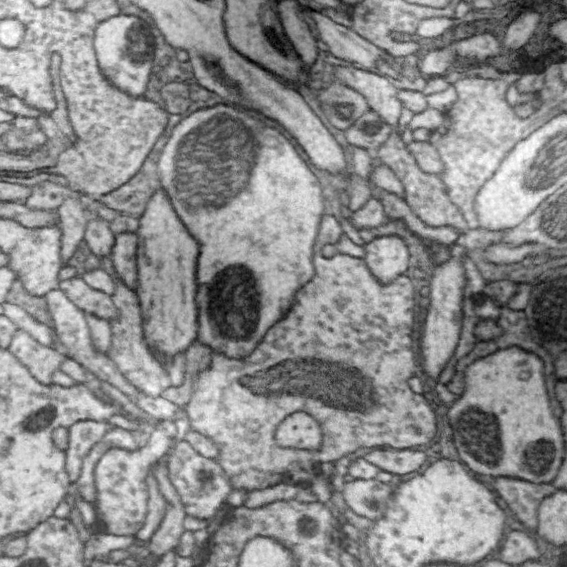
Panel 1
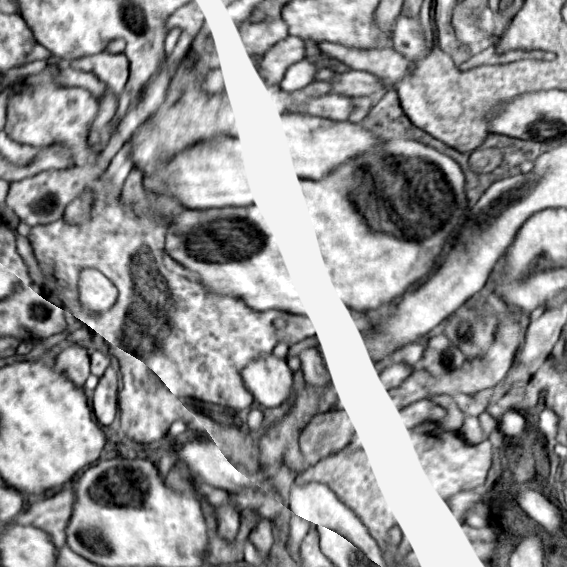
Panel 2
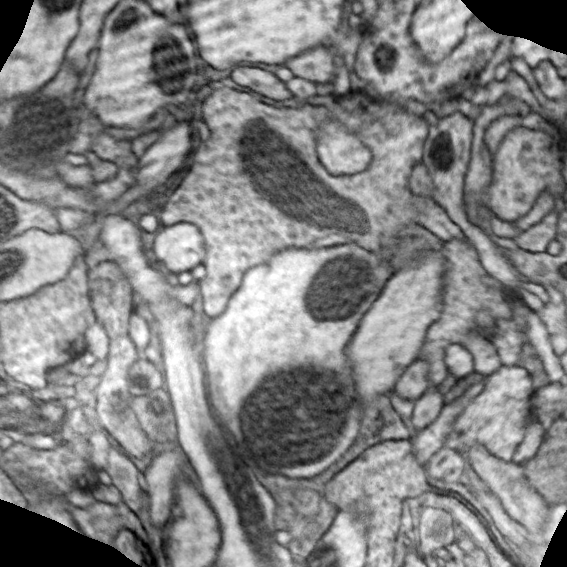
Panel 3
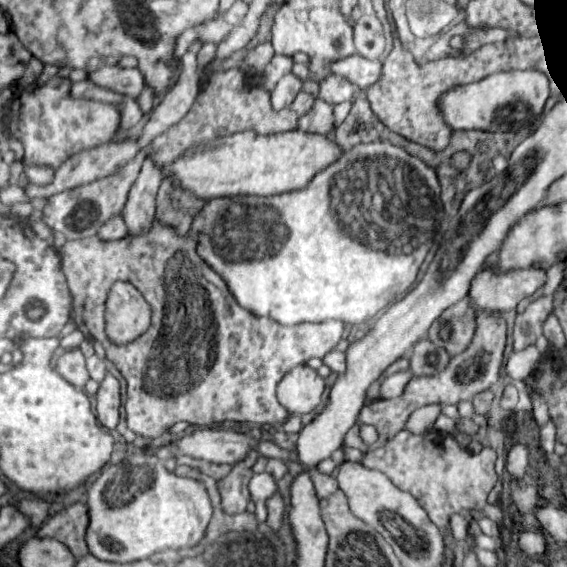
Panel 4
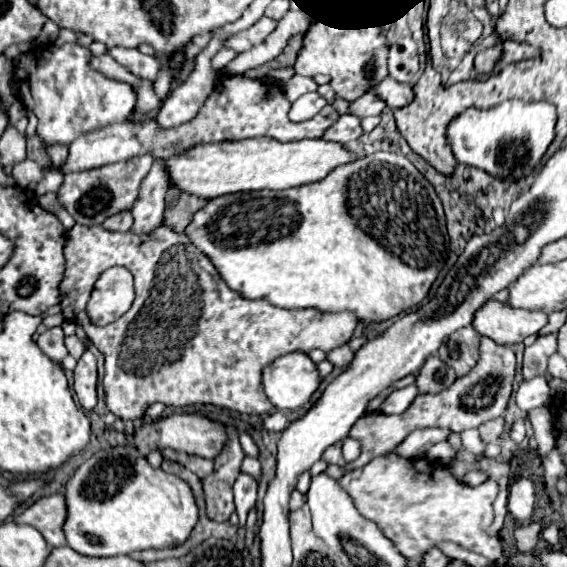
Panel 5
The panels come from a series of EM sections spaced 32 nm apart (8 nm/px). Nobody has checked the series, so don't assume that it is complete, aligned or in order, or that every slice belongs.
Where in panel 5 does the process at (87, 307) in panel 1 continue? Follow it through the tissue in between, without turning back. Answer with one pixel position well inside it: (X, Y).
(300, 86)

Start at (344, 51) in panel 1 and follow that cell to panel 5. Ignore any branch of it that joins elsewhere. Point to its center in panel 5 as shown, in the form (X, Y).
(536, 360)

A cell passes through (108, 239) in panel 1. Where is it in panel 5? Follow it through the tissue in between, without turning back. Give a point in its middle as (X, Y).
(364, 107)

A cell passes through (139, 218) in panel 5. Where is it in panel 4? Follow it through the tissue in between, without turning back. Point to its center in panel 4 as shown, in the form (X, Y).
(139, 211)

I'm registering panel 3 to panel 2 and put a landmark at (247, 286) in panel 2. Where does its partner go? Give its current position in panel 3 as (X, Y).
(276, 280)

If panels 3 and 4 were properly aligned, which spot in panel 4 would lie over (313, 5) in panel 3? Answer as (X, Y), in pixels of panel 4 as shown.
(21, 396)

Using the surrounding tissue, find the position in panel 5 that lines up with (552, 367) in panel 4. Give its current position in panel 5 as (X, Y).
(559, 403)

